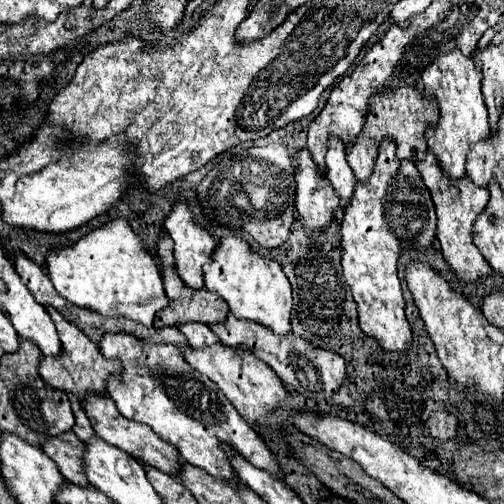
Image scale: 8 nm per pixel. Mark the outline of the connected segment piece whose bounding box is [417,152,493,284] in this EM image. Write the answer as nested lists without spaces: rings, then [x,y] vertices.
[[[427,152],[425,160],[417,164],[417,170],[421,172],[423,182],[431,192],[435,212],[437,212],[437,240],[441,244],[443,258],[449,264],[449,268],[455,272],[457,280],[463,284],[471,284],[479,278],[491,276],[493,274],[491,266],[485,262],[483,254],[473,244],[473,224],[475,224],[477,216],[485,210],[489,192],[485,188],[471,184],[471,180],[467,180],[467,176],[463,180],[459,180],[459,184],[447,184],[447,180],[443,180],[443,176],[439,176],[439,164],[435,164],[435,156],[431,156],[431,152]]]

